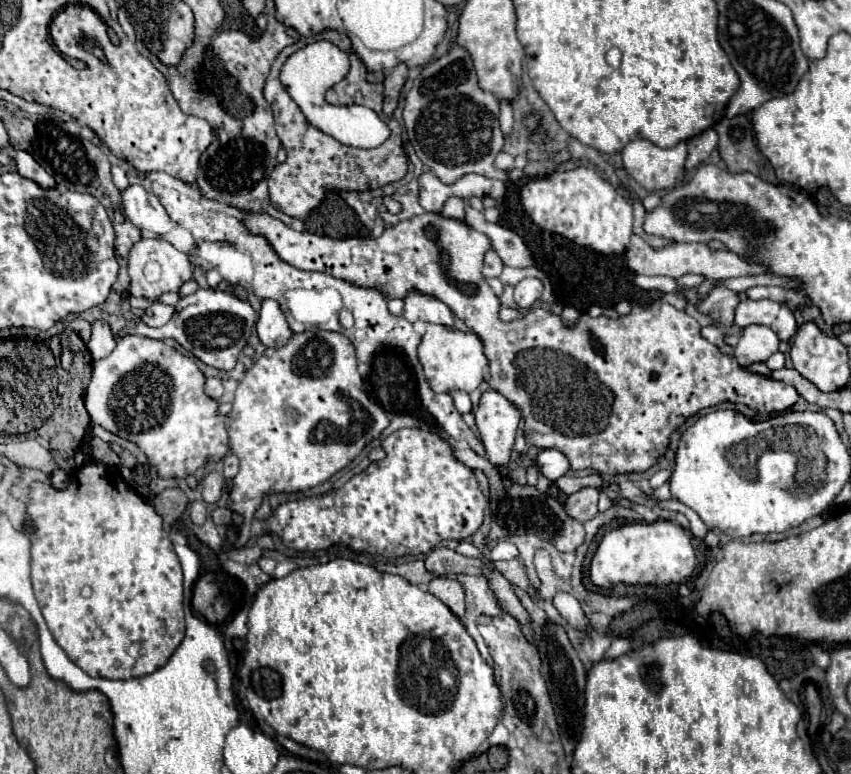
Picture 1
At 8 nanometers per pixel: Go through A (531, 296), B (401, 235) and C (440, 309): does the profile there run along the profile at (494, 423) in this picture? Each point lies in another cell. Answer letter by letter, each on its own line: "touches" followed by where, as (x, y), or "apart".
A: apart
B: touches (508, 401)
C: apart

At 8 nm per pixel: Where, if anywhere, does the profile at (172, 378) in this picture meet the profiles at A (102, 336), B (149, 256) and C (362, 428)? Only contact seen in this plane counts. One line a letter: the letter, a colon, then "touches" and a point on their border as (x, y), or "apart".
A: touches (109, 353)
B: apart
C: touches (227, 432)

